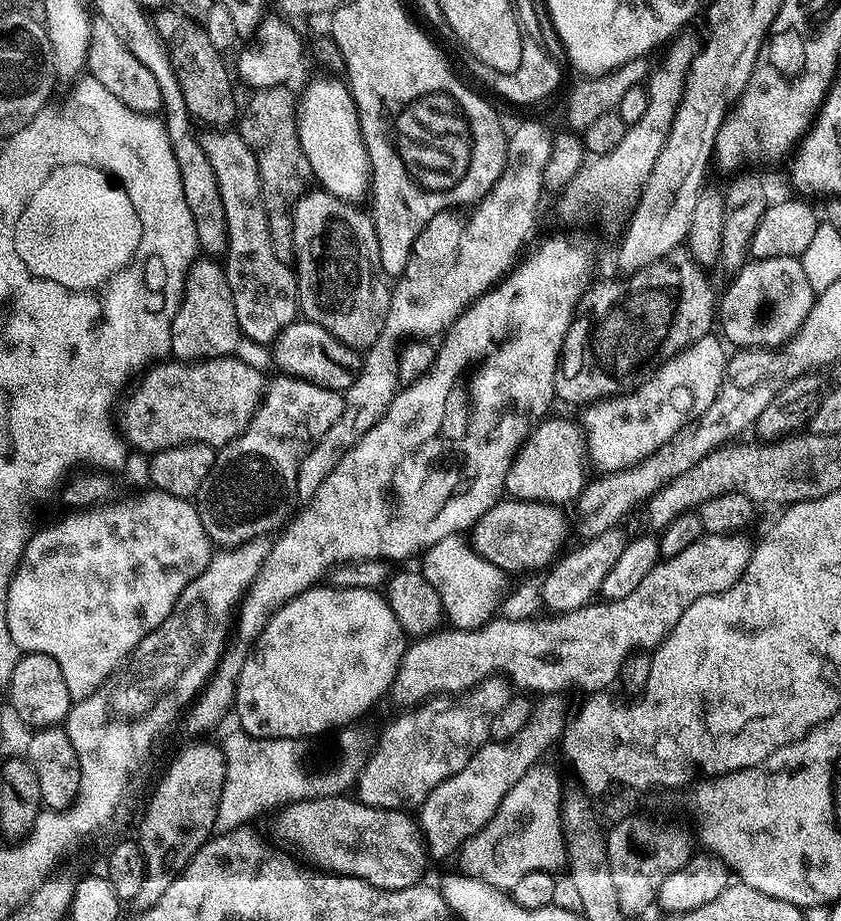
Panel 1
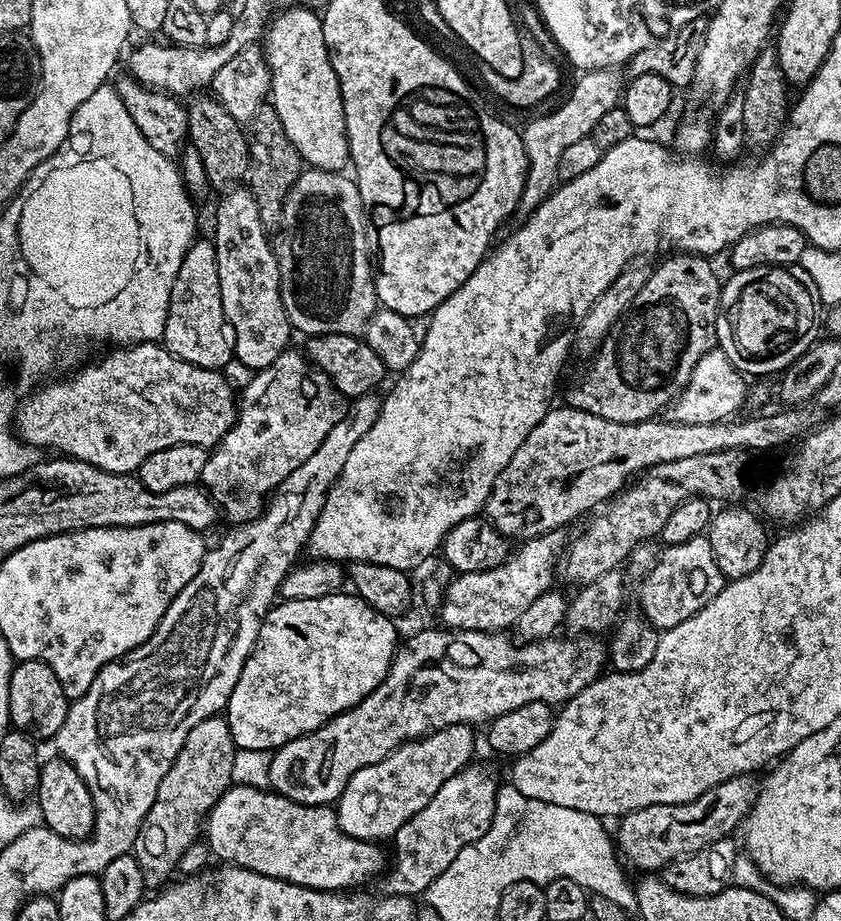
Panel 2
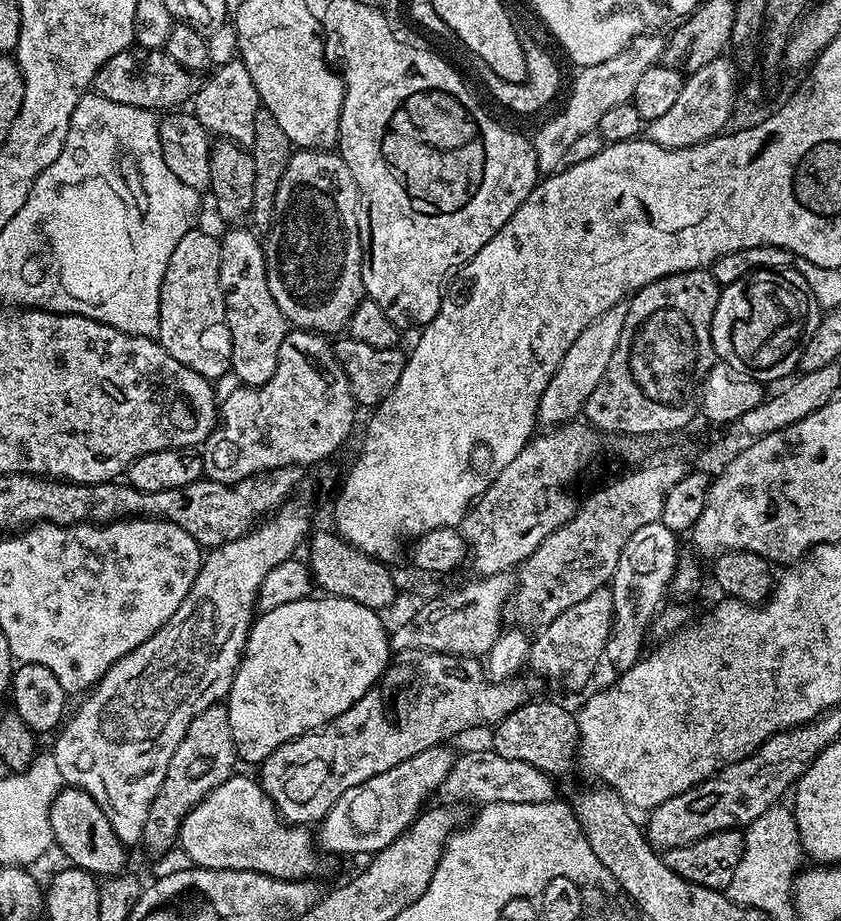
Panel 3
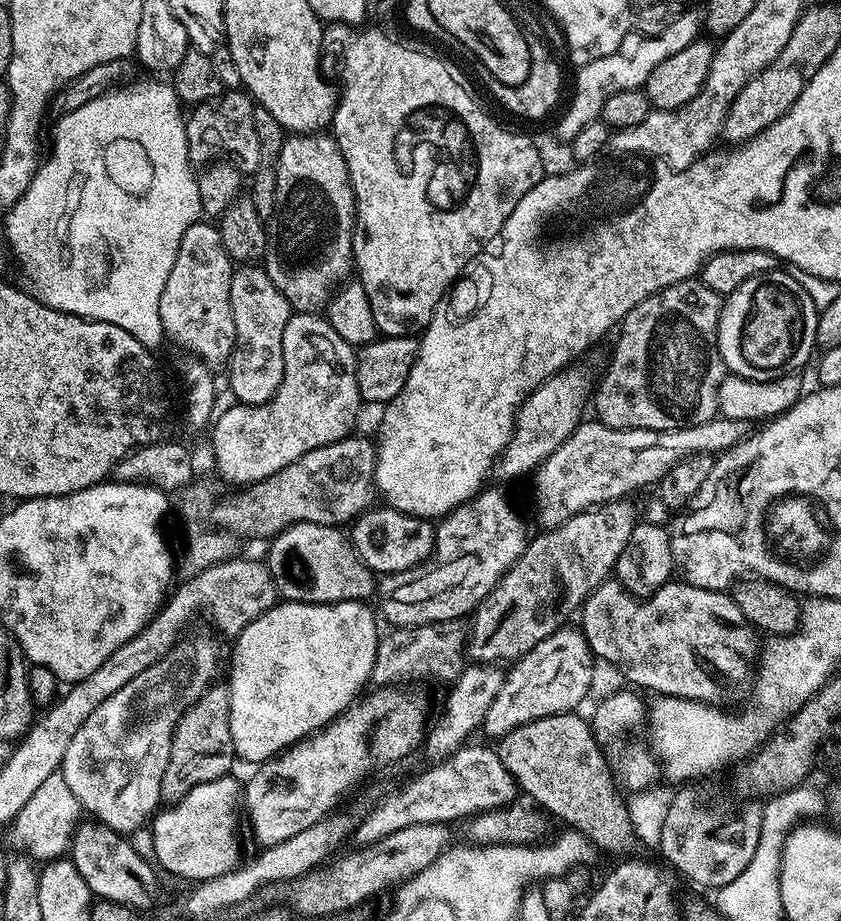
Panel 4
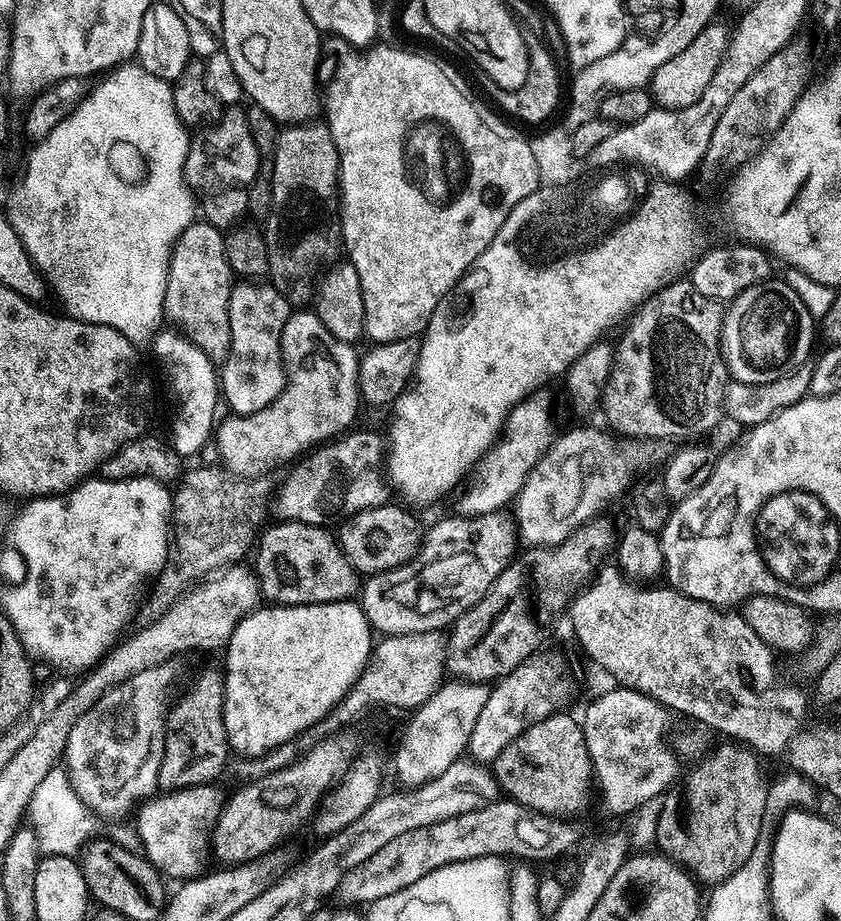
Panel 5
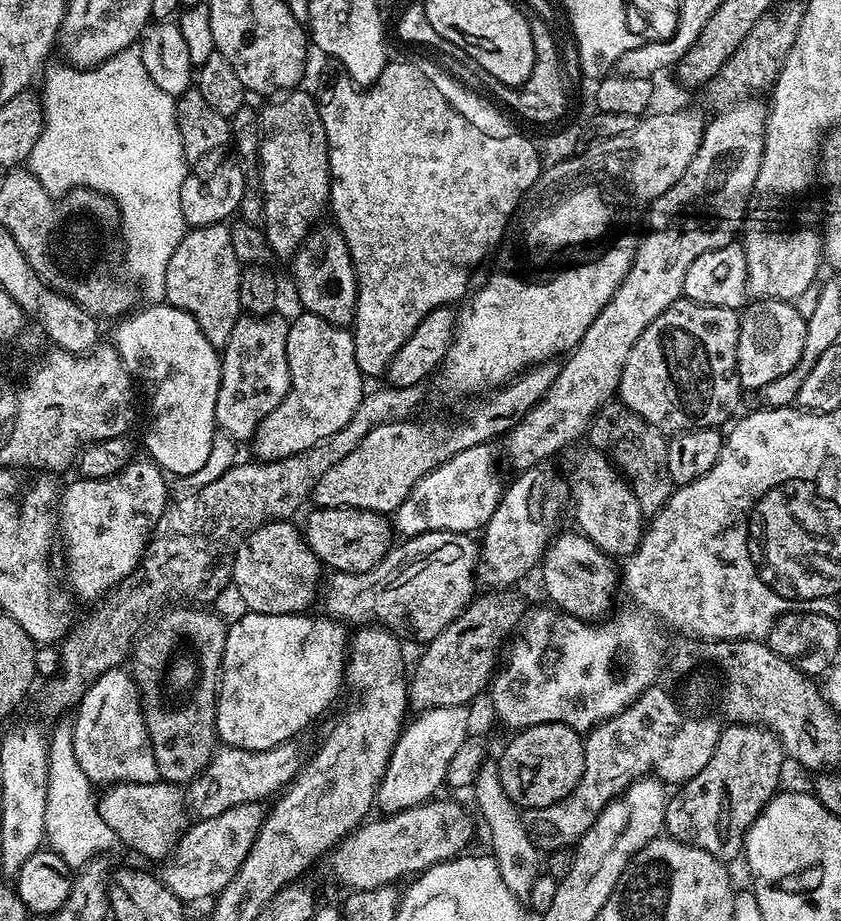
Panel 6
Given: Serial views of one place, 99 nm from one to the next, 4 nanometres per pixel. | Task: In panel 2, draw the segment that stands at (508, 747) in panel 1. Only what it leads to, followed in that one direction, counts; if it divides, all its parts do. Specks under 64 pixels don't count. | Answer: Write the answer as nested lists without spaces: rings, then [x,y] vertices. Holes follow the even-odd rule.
[[[469,766],[454,774],[410,822],[406,822],[397,831],[394,837],[392,852],[390,848],[390,867],[383,873],[383,895],[411,896],[420,898],[427,893],[429,886],[486,830],[490,830],[490,822],[494,818],[496,809],[496,793],[498,783],[484,768]]]

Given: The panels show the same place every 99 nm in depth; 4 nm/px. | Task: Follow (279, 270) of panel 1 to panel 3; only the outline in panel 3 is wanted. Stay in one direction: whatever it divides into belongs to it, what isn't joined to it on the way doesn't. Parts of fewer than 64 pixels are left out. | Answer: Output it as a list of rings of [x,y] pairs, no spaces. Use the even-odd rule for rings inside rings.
[[[232,226],[225,236],[219,237],[220,241],[220,269],[218,270],[218,278],[220,279],[220,285],[222,286],[222,298],[224,299],[224,305],[226,306],[226,322],[230,326],[230,338],[232,339],[232,366],[230,369],[231,375],[237,376],[241,385],[249,388],[261,388],[266,382],[270,382],[270,378],[274,378],[274,370],[278,366],[278,346],[282,346],[282,338],[286,338],[286,334],[290,331],[290,325],[288,320],[282,314],[282,310],[278,310],[278,302],[274,302],[274,294],[270,294],[270,282],[268,281],[268,275],[266,274],[266,258],[264,257],[264,245],[261,237],[256,237],[257,233],[253,231],[251,227],[240,228],[244,226]]]

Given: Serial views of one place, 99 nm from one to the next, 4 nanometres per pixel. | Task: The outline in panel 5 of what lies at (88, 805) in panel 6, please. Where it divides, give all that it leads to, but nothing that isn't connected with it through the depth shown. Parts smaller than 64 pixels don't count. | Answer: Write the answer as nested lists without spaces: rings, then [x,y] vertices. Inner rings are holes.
[[[53,767],[46,774],[46,778],[38,782],[38,790],[34,790],[27,811],[32,812],[31,823],[36,829],[40,851],[49,856],[79,857],[85,845],[97,835],[95,834],[97,817],[77,794],[75,786],[72,785],[72,778],[68,775],[67,767]]]

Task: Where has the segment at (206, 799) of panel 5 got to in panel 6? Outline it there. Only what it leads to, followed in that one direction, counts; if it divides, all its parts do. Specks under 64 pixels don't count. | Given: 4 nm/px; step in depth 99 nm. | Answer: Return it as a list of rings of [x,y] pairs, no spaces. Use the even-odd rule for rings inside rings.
[[[113,784],[99,793],[98,807],[117,841],[148,860],[160,862],[167,858],[186,828],[186,800],[178,784]]]

